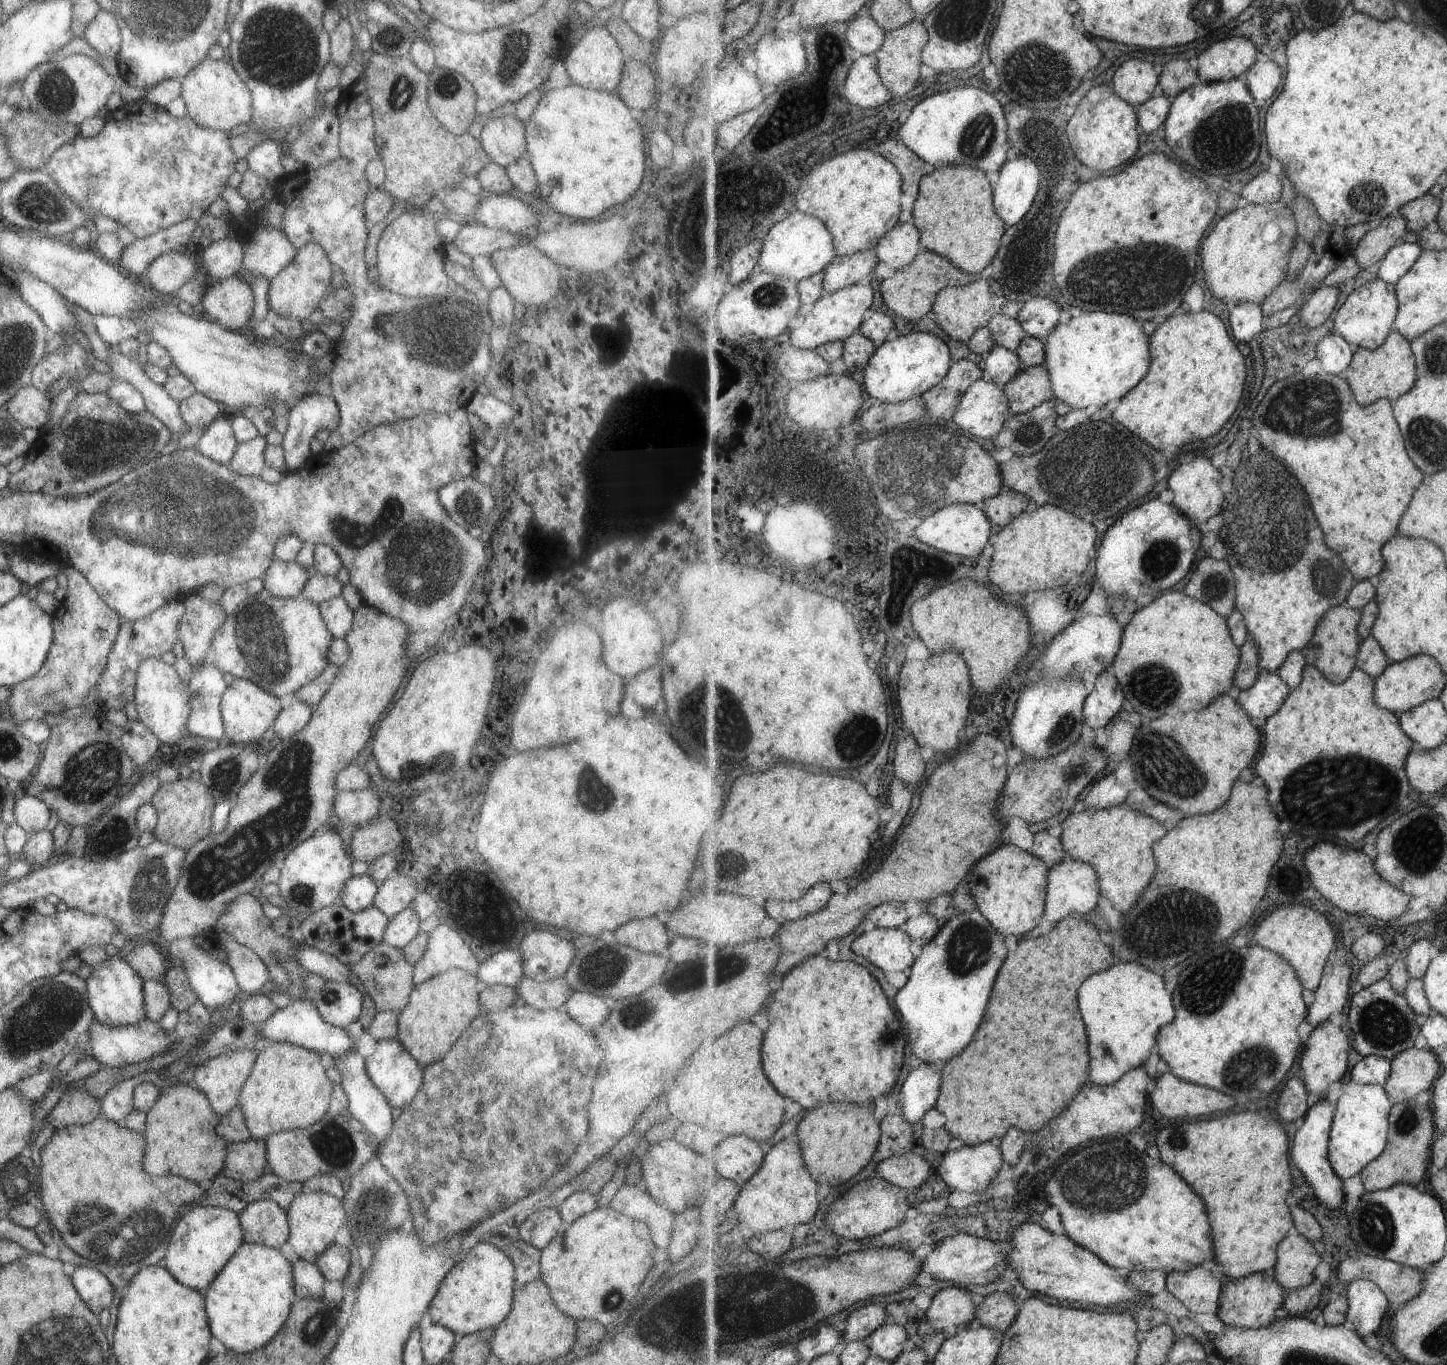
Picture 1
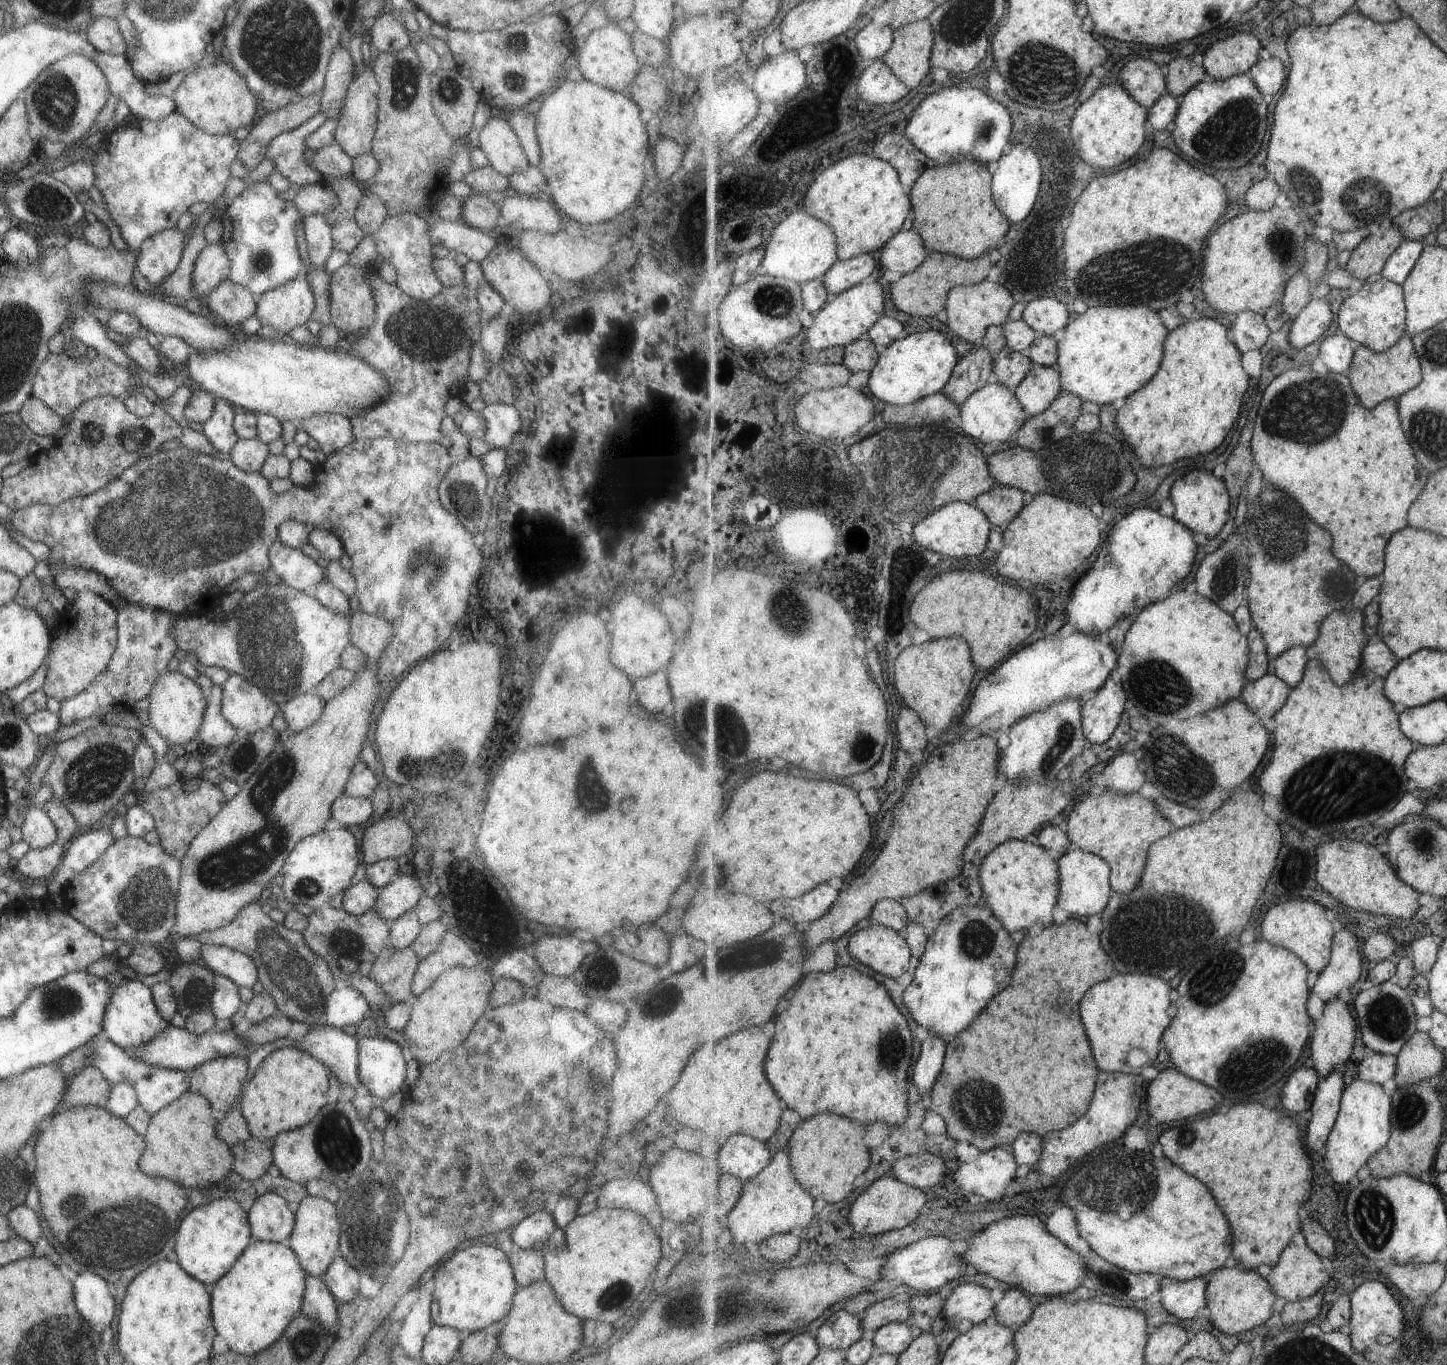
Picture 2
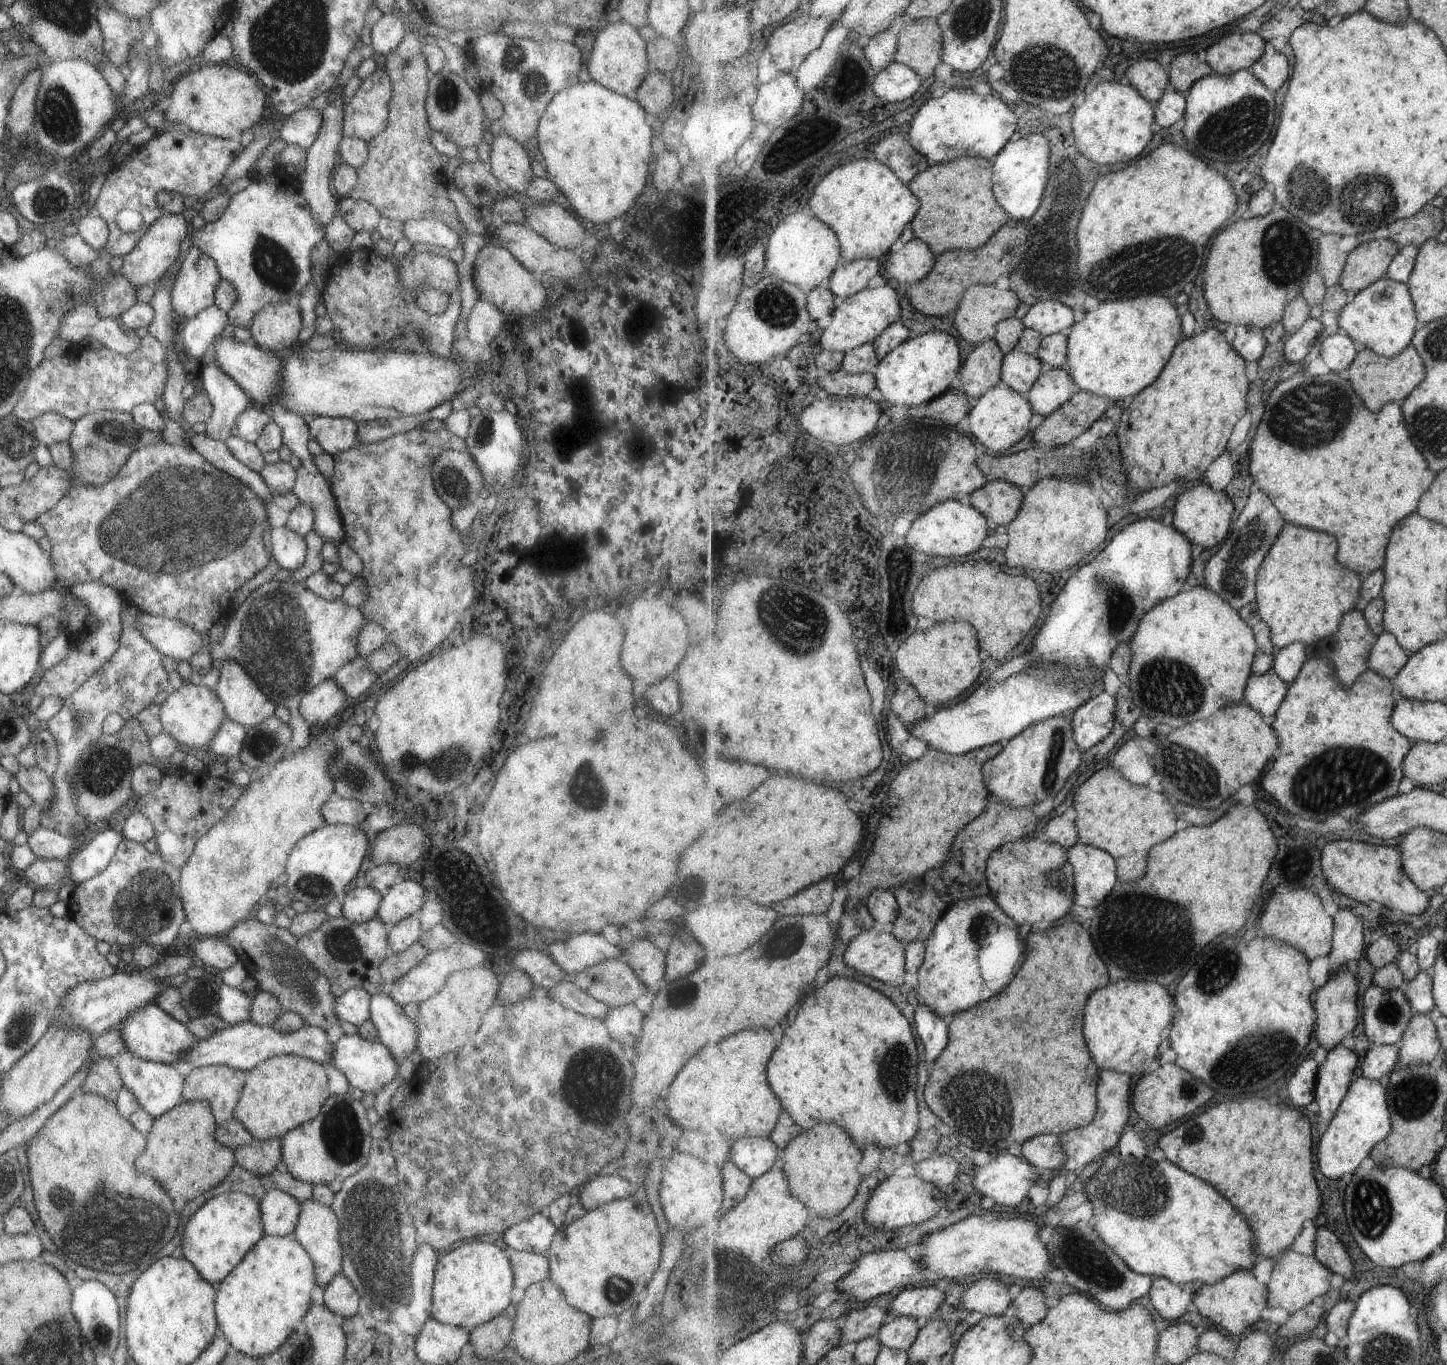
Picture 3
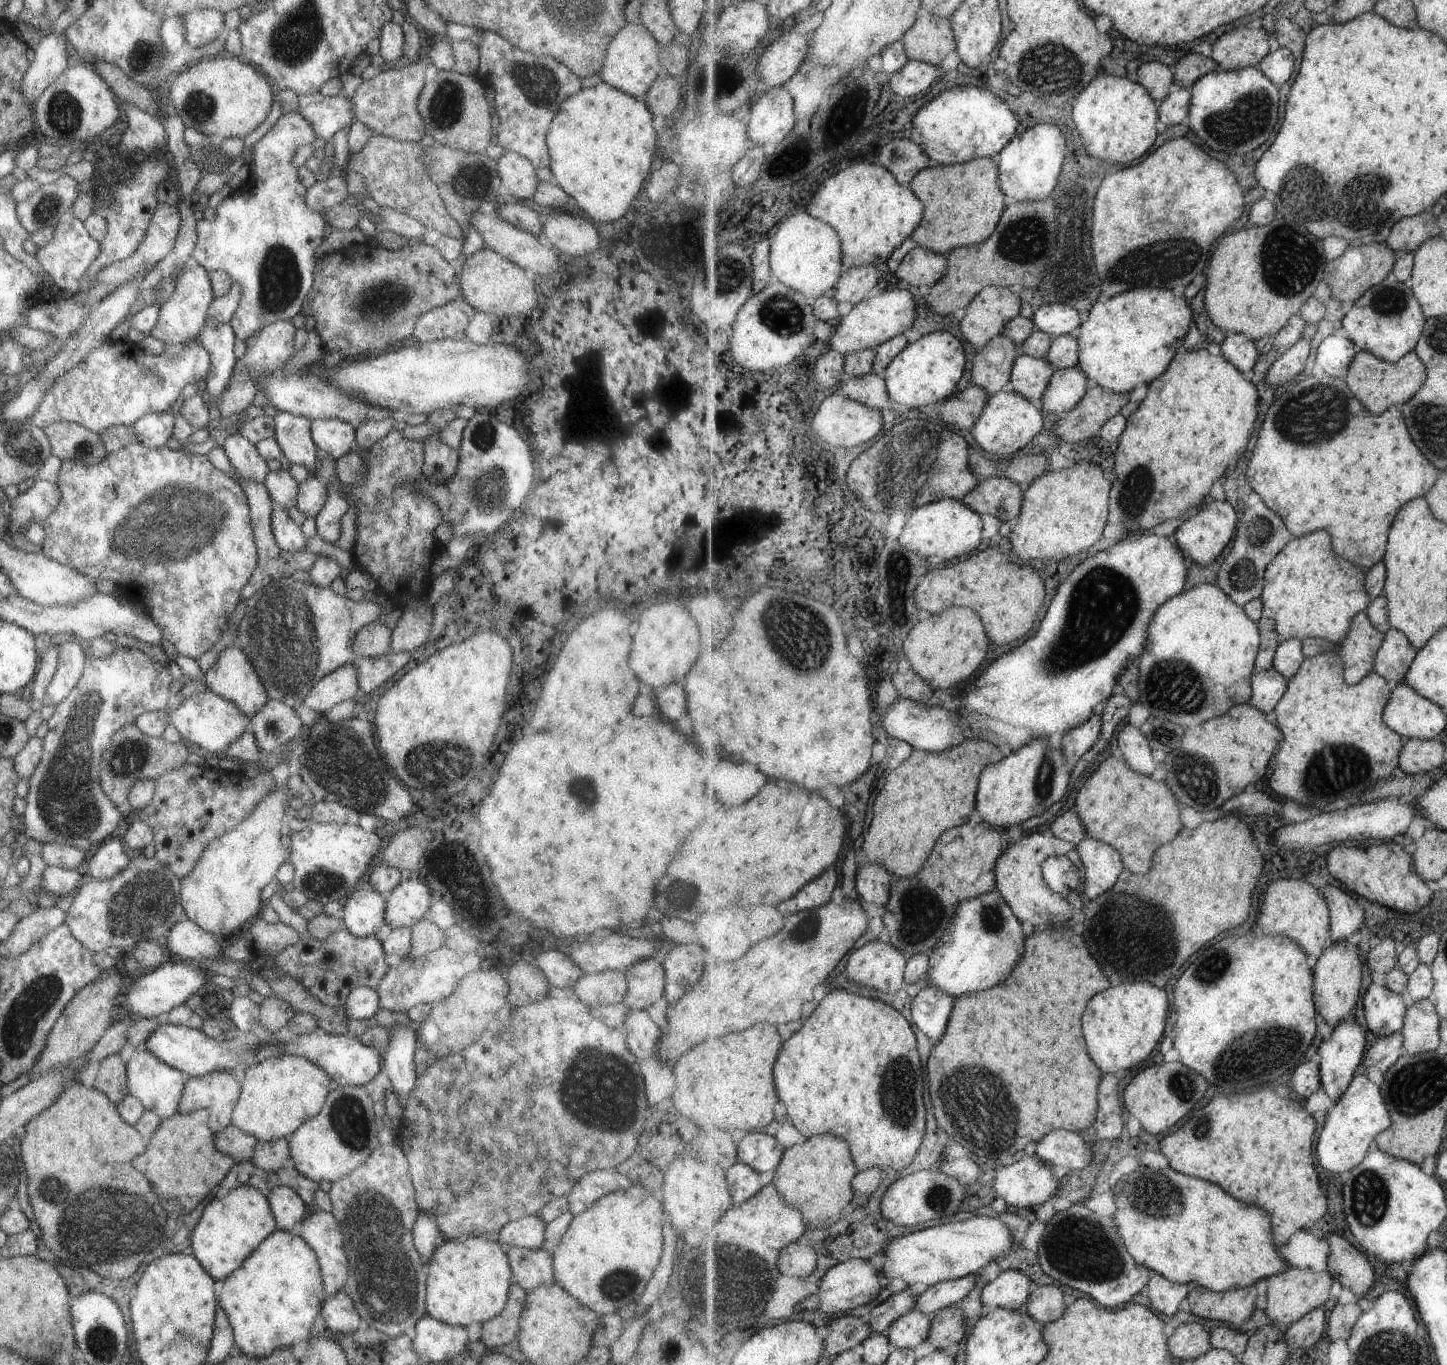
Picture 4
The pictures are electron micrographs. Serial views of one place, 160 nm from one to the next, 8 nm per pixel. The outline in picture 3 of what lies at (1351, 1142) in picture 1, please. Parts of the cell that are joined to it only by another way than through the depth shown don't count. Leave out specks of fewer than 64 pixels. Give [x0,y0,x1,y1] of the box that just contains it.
[1319,1074,1392,1179]

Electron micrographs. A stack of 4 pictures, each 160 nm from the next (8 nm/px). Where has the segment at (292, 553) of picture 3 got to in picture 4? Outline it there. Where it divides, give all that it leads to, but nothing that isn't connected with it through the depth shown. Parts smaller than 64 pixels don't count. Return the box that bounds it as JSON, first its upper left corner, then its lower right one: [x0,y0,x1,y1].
[270,501,306,553]

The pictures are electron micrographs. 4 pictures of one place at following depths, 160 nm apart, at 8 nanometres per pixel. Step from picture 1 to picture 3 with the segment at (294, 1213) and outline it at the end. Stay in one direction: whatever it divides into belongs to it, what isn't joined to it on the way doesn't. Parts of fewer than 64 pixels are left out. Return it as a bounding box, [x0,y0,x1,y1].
[291,1198,342,1288]

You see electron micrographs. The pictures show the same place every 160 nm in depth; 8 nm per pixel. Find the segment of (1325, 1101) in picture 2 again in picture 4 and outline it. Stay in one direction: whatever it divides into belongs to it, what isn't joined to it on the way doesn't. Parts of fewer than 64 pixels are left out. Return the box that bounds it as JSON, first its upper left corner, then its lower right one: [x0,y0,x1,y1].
[1318,1018,1367,1102]

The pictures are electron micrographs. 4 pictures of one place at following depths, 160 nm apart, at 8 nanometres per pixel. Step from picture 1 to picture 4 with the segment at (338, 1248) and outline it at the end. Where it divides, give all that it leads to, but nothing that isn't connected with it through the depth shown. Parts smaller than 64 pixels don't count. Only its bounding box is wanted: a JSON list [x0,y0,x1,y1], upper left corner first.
[320,1290,359,1335]

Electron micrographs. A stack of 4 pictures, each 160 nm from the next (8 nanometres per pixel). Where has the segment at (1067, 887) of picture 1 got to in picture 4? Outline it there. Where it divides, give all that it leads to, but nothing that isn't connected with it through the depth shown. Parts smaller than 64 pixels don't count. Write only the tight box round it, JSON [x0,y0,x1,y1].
[1077,837,1126,900]

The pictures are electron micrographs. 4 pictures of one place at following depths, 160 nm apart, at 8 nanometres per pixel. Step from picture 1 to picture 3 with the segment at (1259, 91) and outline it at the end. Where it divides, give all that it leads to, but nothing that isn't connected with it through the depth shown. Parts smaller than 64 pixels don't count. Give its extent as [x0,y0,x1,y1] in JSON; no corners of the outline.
[1249,53,1293,91]

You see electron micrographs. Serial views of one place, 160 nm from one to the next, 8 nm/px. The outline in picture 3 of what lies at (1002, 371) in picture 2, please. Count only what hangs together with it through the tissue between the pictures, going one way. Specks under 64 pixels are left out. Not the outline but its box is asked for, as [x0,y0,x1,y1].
[1002,349,1046,396]

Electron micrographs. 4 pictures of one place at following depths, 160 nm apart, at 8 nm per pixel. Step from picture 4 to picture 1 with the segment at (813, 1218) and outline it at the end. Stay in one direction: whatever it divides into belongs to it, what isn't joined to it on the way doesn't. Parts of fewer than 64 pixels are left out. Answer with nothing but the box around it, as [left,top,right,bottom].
[794,1104,882,1186]

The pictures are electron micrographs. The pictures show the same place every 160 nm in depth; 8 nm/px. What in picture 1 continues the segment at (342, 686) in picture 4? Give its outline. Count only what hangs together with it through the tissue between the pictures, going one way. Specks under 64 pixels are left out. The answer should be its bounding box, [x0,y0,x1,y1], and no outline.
[270,700,314,739]

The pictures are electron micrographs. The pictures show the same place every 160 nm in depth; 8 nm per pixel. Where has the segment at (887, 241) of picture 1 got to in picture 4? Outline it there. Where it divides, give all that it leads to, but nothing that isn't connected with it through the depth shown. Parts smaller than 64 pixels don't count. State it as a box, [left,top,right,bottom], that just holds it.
[894,245,948,289]

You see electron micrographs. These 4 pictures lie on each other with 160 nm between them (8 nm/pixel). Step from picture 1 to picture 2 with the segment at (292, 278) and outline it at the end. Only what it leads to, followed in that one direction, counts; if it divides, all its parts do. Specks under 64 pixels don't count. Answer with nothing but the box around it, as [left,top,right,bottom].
[253,213,333,339]

